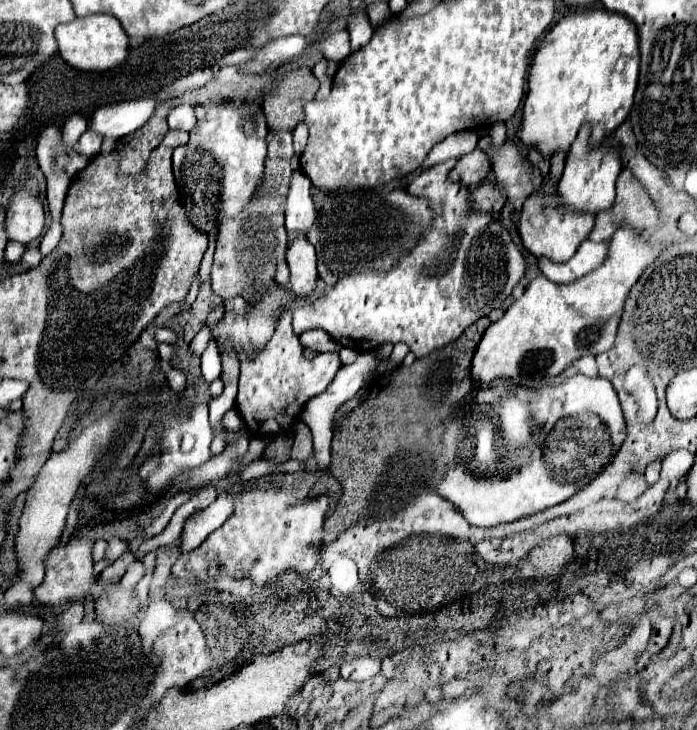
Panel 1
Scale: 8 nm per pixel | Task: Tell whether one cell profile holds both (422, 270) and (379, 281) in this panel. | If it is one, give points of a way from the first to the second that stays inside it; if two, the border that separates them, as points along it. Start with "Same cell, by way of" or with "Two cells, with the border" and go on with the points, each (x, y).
Same cell, by way of (401, 282)

